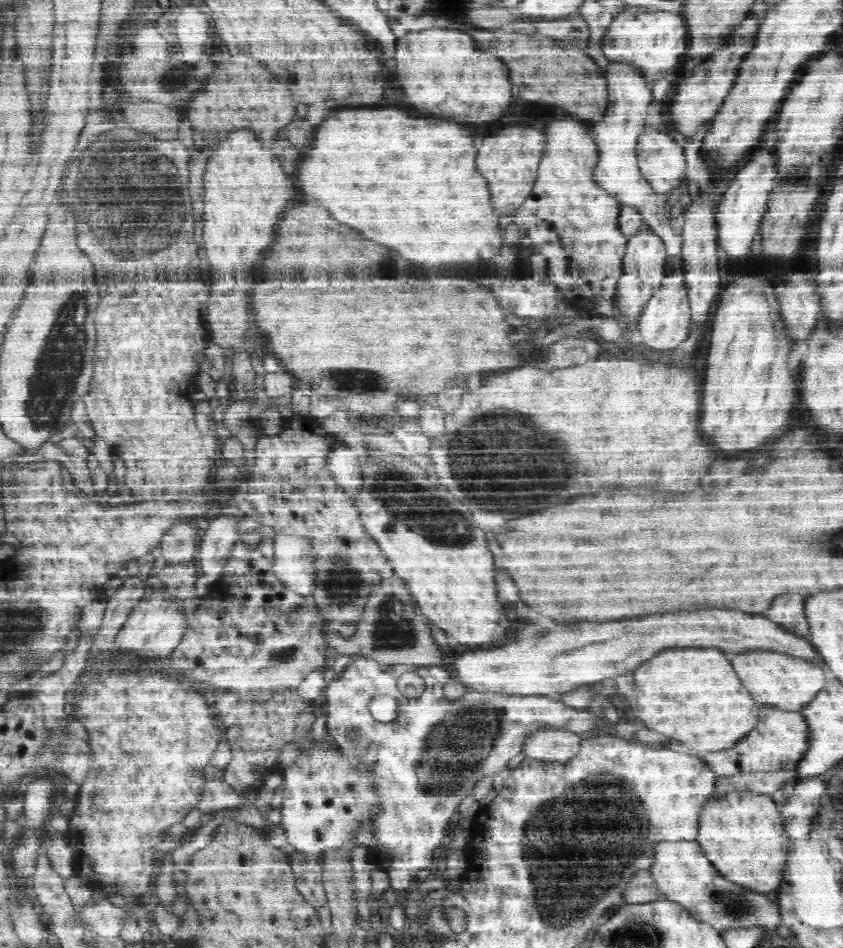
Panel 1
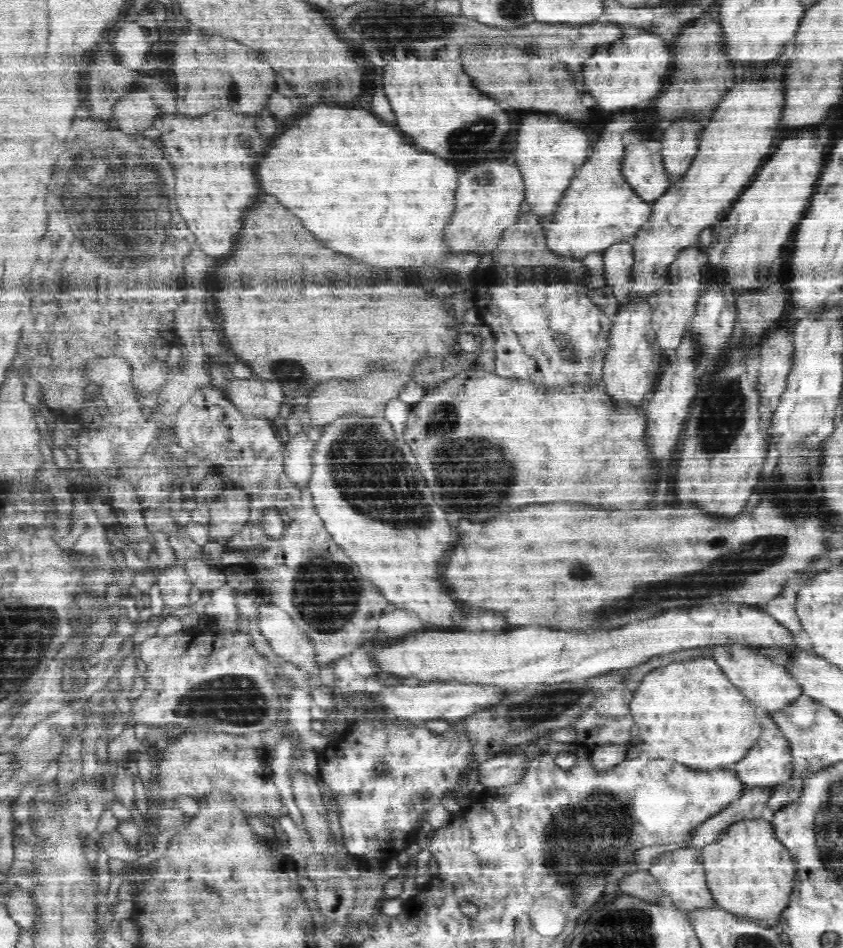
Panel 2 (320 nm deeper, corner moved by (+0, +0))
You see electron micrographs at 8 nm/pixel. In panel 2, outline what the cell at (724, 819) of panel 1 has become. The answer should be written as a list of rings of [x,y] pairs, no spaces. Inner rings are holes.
[[[745,817],[728,824],[721,836],[711,844],[701,848],[707,887],[716,898],[717,906],[734,912],[737,916],[752,917],[762,925],[777,927],[780,912],[788,906],[788,896],[794,884],[796,864],[790,856],[790,850],[775,834],[773,822],[762,817]]]

